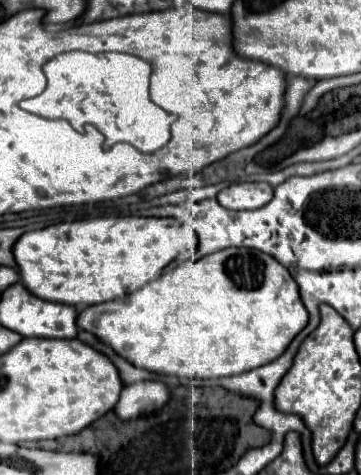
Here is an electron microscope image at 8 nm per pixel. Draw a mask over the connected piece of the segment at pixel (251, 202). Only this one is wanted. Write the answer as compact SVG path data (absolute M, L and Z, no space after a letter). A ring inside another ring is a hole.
M234 183L218 193L218 203L234 211L258 209L264 207L272 195L274 189L268 183Z

